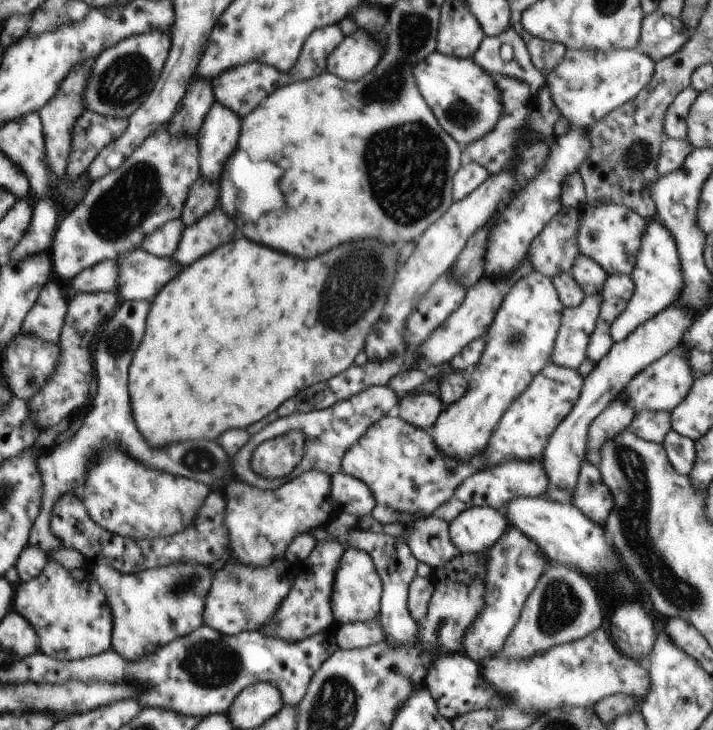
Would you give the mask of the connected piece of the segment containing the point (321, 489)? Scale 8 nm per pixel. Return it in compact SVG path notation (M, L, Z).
M316 469L303 472L277 489L254 488L248 483L231 480L222 490L227 504L225 523L230 532L230 560L237 558L252 566L268 566L268 560L284 558L288 544L300 532L328 524L335 514L331 477Z

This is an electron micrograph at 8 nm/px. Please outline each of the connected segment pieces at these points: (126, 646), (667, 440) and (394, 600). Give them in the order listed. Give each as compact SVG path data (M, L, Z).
M180 562L136 574L121 573L106 563L90 564L89 568L99 584L104 584L103 591L112 600L111 612L116 612L116 644L111 644L111 648L124 658L128 656L129 661L151 655L205 624L200 612L205 611L205 598L212 580L205 566Z
M670 429L664 437L662 446L672 468L675 468L682 476L689 476L696 458L695 442Z
M352 530L344 538L346 546L354 547L367 552L373 560L375 576L381 579L383 591L378 618L385 636L391 645L408 644L414 642L419 634L417 622L409 613L407 598L410 583L417 576L419 560L412 554L404 539L392 536L389 532L374 533L372 531Z

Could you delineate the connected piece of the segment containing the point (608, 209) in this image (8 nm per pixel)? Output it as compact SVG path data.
M604 202L597 207L585 204L581 208L581 226L577 234L581 254L593 258L604 268L608 276L631 275L637 263L637 254L648 220L624 205L610 202Z

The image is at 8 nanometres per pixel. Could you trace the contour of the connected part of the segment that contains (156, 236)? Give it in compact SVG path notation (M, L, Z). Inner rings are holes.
M174 219L163 224L154 232L147 234L140 248L159 257L172 257L179 246L186 225L181 219Z

